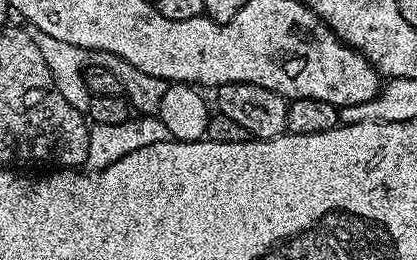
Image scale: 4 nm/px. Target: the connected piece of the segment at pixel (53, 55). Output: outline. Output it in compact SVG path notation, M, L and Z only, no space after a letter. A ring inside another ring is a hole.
M28 26L26 30L29 38L39 48L40 54L44 57L44 62L48 65L48 70L52 74L53 81L56 82L57 89L63 94L64 100L69 105L75 106L83 114L90 111L91 94L87 90L85 73L90 67L109 69L120 82L124 82L124 94L129 100L131 107L141 115L155 115L162 102L164 93L169 85L169 81L153 78L150 74L145 74L142 70L137 70L130 62L124 61L119 55L108 54L106 51L90 52L89 49L73 46L68 42L54 39L50 34L45 34L44 30L38 27Z

